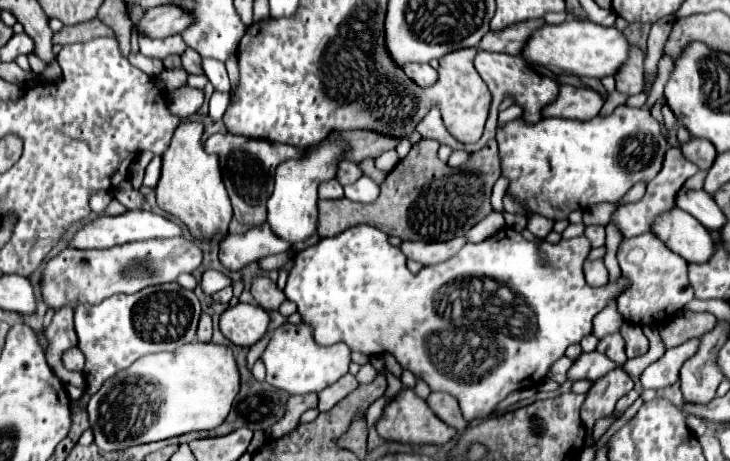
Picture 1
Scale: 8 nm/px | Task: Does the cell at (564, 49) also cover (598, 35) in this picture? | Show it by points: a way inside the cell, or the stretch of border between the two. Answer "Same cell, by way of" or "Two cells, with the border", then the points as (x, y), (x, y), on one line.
Same cell, by way of (583, 44)

